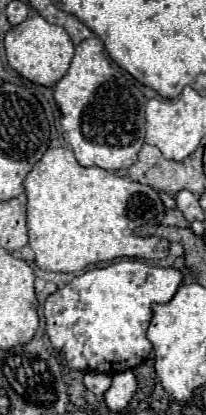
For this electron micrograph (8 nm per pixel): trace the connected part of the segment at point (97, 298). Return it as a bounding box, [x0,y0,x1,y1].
[44,260,182,374]

